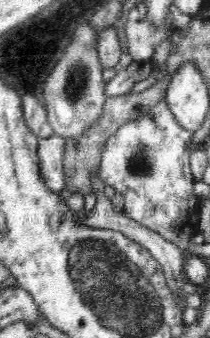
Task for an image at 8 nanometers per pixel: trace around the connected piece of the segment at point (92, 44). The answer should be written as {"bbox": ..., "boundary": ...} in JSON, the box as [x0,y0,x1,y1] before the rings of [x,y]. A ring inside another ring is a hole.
{"bbox":[42,22,106,142],"boundary":[[[86,22],[78,24],[73,39],[56,62],[42,90],[48,120],[54,132],[80,142],[83,132],[95,123],[103,111],[106,84],[97,51],[96,29]]]}

